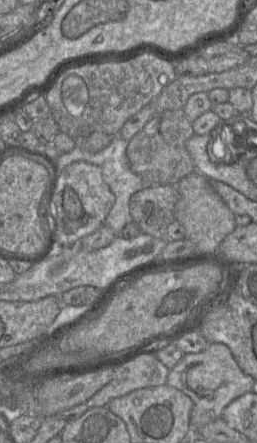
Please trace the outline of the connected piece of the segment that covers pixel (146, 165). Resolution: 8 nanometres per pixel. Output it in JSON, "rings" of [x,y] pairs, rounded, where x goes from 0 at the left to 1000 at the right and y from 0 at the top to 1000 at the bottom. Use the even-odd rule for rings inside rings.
{"rings":[[[712,246],[611,255],[498,321],[490,350],[506,381],[576,418],[685,418],[708,402],[759,388],[724,321],[751,305],[747,275]]]}

